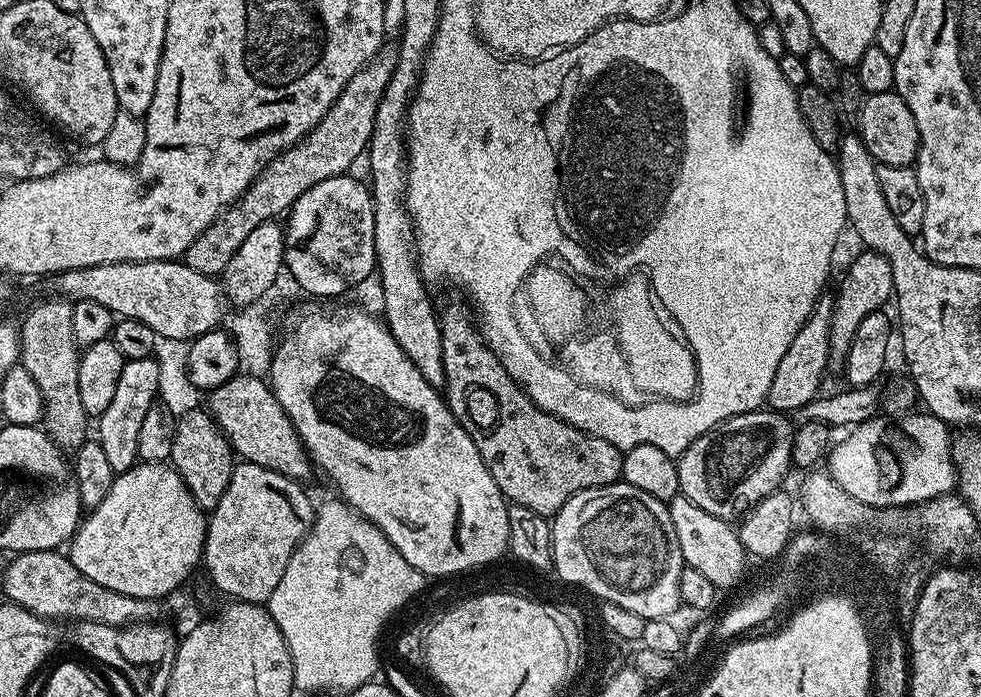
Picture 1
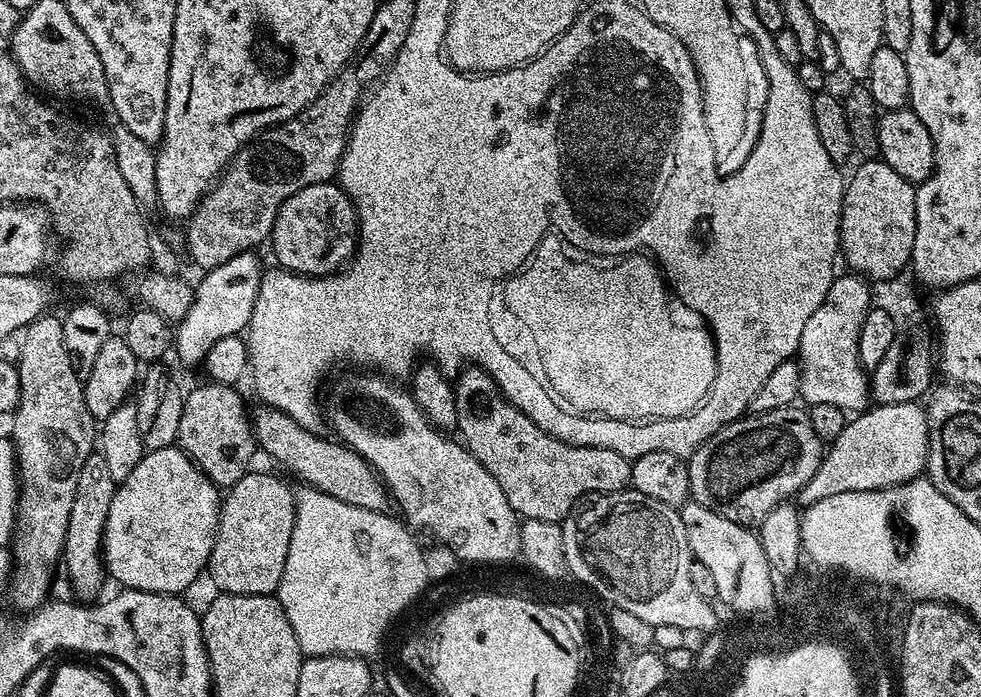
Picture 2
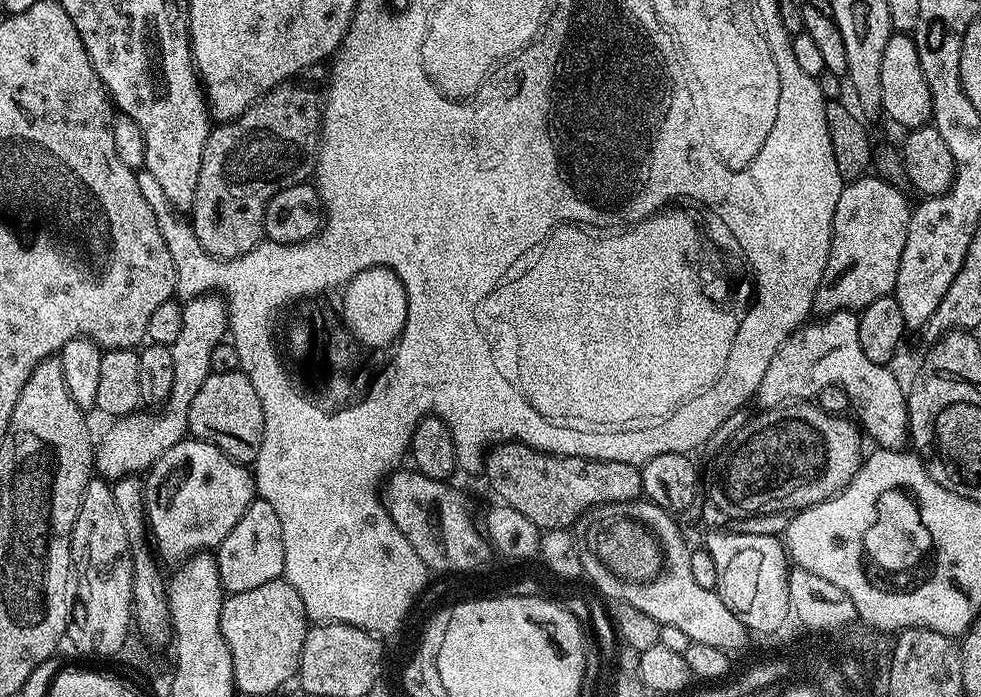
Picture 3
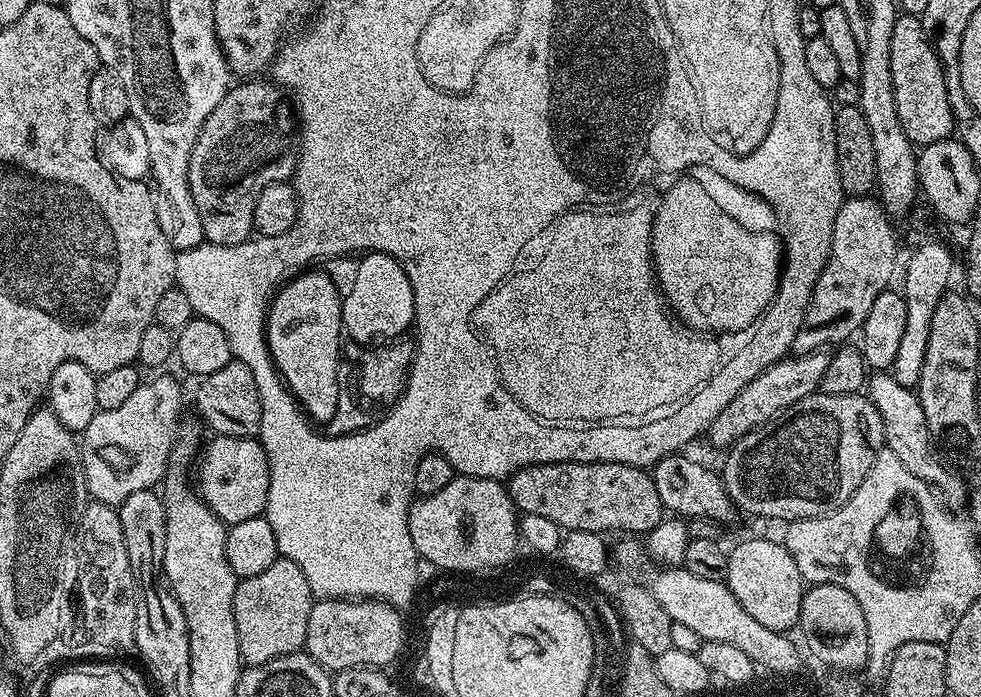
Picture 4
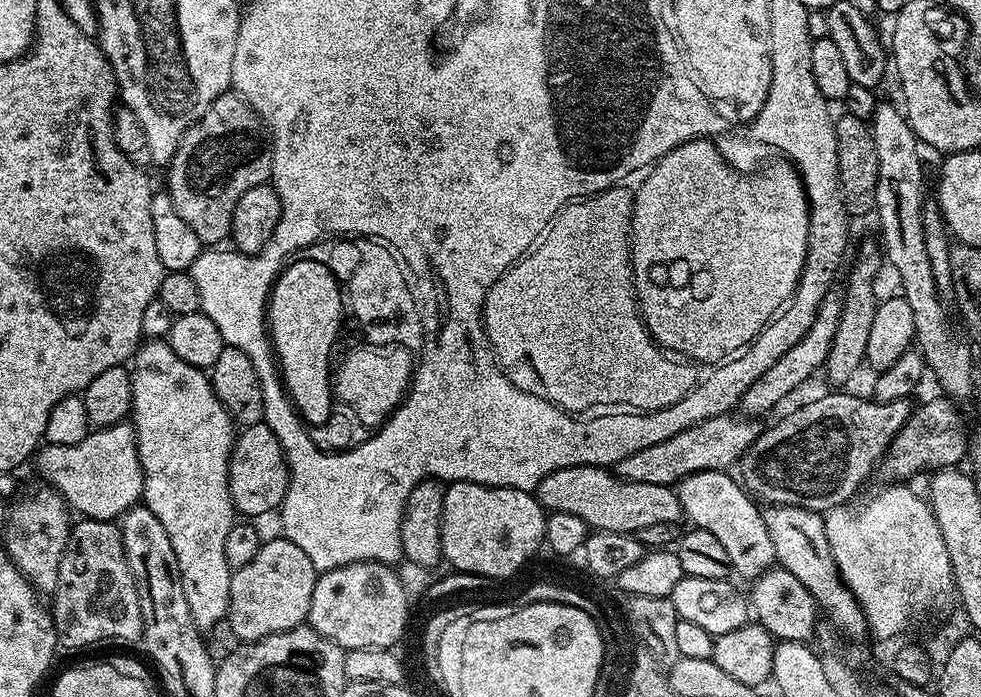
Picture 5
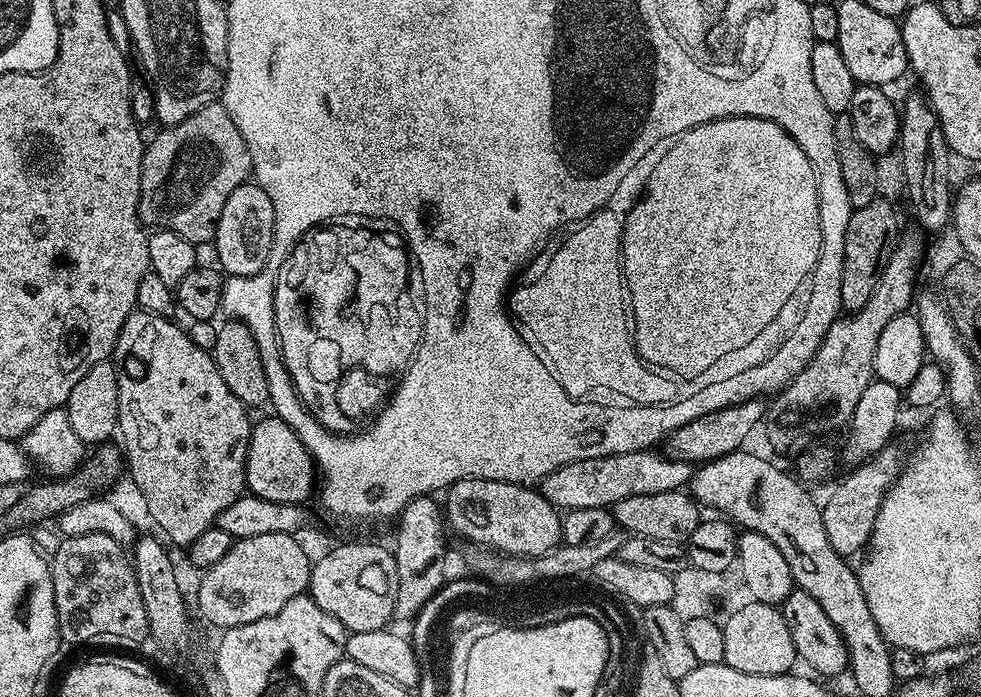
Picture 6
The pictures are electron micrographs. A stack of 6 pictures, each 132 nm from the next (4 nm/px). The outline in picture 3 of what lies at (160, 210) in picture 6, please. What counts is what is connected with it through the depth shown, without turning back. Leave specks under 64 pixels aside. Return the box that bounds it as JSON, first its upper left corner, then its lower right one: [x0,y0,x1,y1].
[190,82,322,260]

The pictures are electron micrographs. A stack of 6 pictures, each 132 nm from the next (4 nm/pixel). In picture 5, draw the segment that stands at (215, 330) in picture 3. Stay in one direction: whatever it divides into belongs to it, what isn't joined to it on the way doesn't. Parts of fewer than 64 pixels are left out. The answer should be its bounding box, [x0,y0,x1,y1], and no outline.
[35,422,144,521]

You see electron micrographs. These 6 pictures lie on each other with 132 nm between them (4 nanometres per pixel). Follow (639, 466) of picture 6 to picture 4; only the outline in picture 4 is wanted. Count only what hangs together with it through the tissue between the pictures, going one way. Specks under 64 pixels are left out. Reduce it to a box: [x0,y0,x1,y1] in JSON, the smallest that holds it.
[706,350,829,450]

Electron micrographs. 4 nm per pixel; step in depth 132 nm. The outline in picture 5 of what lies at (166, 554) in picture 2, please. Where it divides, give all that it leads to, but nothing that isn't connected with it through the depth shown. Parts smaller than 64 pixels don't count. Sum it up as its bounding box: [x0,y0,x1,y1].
[228,422,288,518]

